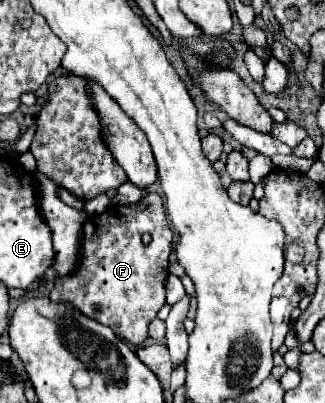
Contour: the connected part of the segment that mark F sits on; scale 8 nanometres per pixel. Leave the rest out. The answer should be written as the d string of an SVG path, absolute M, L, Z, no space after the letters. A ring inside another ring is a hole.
M146 193L132 205L112 205L102 215L86 219L78 271L58 277L50 299L70 303L82 315L108 325L132 345L142 345L148 339L150 321L166 303L164 281L168 277L170 241L172 229L158 193ZM144 233L152 235L150 245L142 243Z

